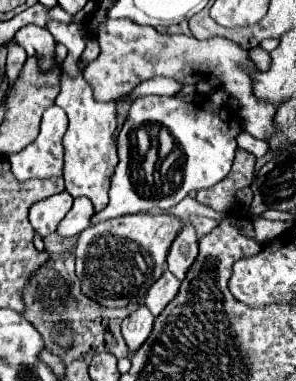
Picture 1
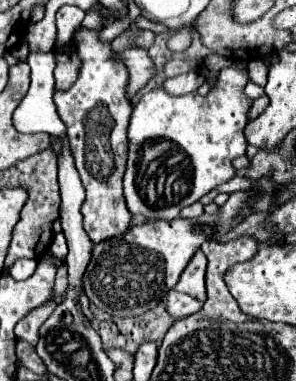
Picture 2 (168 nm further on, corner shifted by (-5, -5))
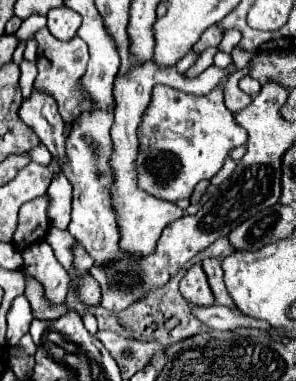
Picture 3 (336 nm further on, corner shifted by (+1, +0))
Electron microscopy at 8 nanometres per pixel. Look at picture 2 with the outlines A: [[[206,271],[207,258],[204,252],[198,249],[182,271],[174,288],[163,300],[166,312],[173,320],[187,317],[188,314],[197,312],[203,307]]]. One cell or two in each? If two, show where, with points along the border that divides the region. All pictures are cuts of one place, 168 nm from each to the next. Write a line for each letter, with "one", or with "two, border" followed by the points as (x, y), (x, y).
A: two, border (173, 288), (187, 293), (202, 302)

